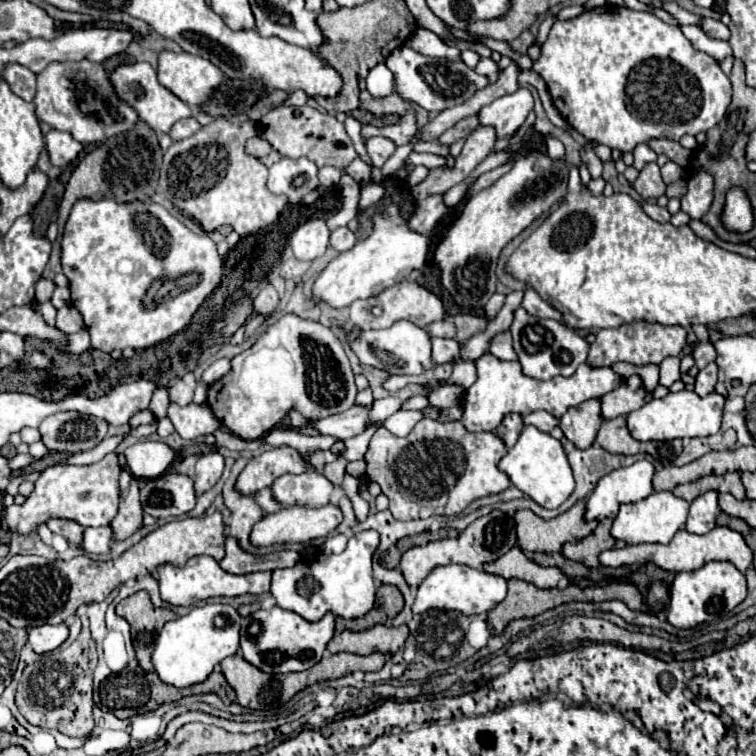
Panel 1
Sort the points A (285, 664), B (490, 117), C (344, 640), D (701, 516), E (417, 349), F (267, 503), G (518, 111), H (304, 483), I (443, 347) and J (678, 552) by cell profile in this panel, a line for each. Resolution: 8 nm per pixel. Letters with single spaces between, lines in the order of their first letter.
A
B G
C
D
E
F
H
I
J

